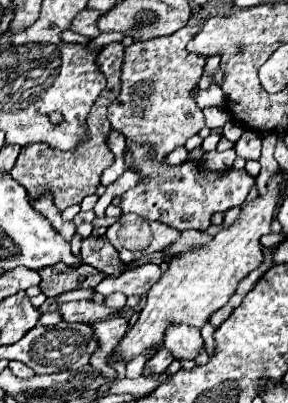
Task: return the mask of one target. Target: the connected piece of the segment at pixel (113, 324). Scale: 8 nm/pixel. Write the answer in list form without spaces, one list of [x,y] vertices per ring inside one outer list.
[[[122,315],[108,317],[106,321],[98,321],[98,323],[92,325],[94,337],[98,341],[98,349],[94,351],[90,363],[100,367],[102,375],[105,377],[114,377],[116,375],[116,371],[112,367],[106,367],[106,359],[114,353],[114,349],[118,347],[120,339],[126,333],[126,329],[128,329],[128,321]]]

